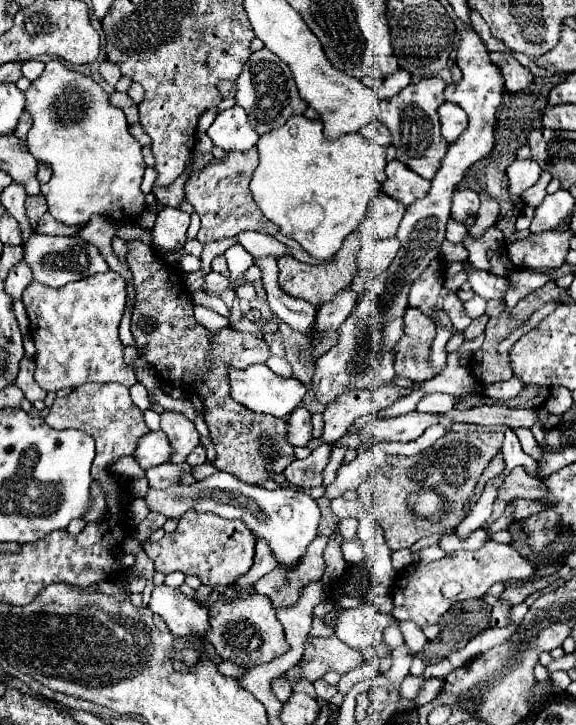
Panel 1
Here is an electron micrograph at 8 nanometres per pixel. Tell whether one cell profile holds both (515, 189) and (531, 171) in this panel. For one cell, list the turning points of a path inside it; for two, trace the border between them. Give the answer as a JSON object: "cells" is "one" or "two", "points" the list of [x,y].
{"cells":"one","points":[[523,180]]}

